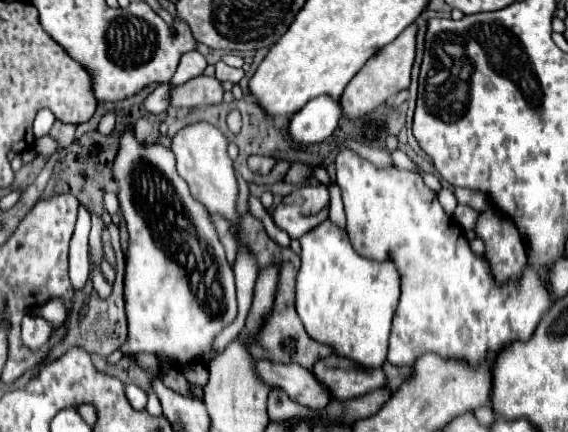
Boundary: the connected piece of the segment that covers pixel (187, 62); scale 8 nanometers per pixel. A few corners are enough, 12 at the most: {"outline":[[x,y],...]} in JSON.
{"outline":[[197,50],[181,56],[171,84],[203,74],[205,58]]}

